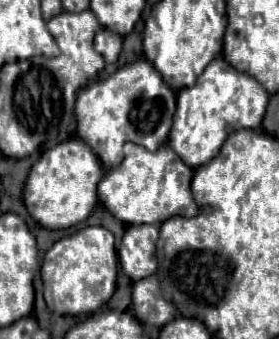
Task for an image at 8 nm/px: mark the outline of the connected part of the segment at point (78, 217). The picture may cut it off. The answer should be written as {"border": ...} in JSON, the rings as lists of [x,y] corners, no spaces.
{"border":[[[70,138],[42,152],[40,160],[30,168],[24,188],[24,204],[30,216],[44,228],[66,230],[78,226],[90,216],[98,202],[96,184],[102,174],[102,164],[98,156],[94,156],[92,148],[78,138]]]}

